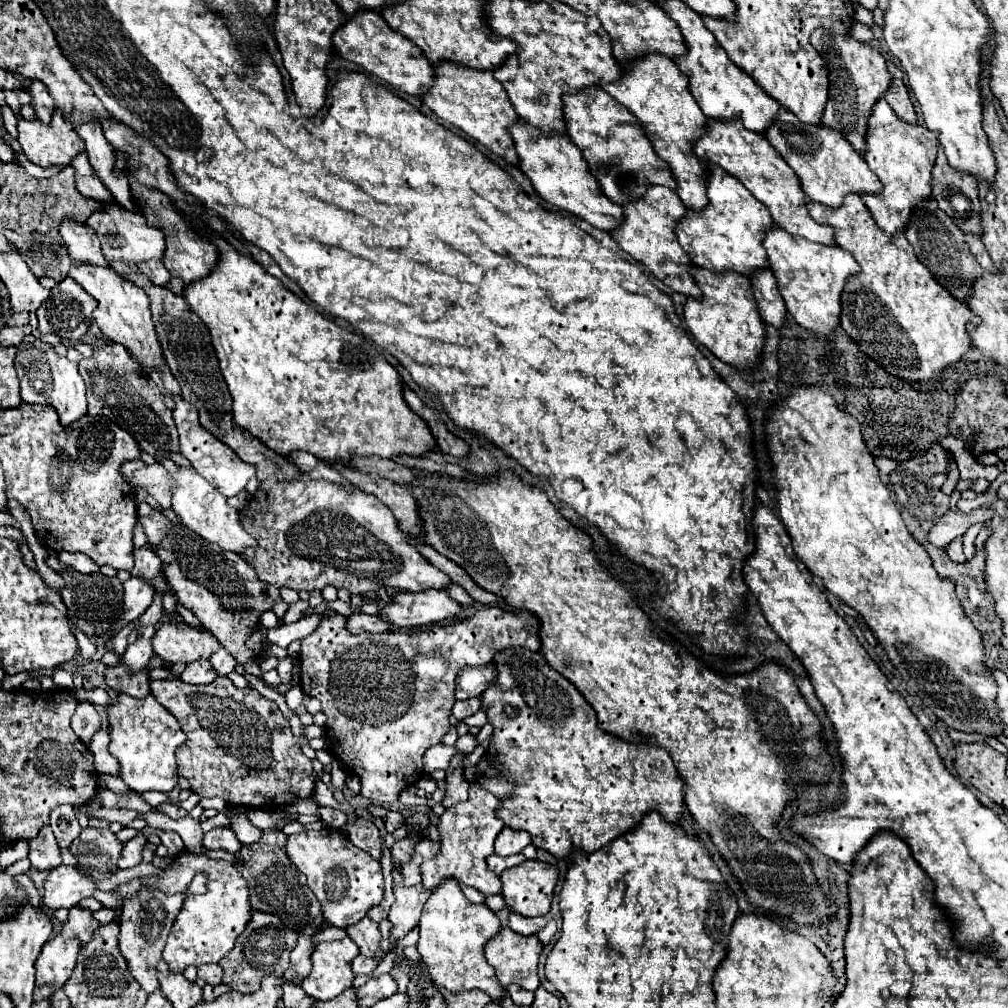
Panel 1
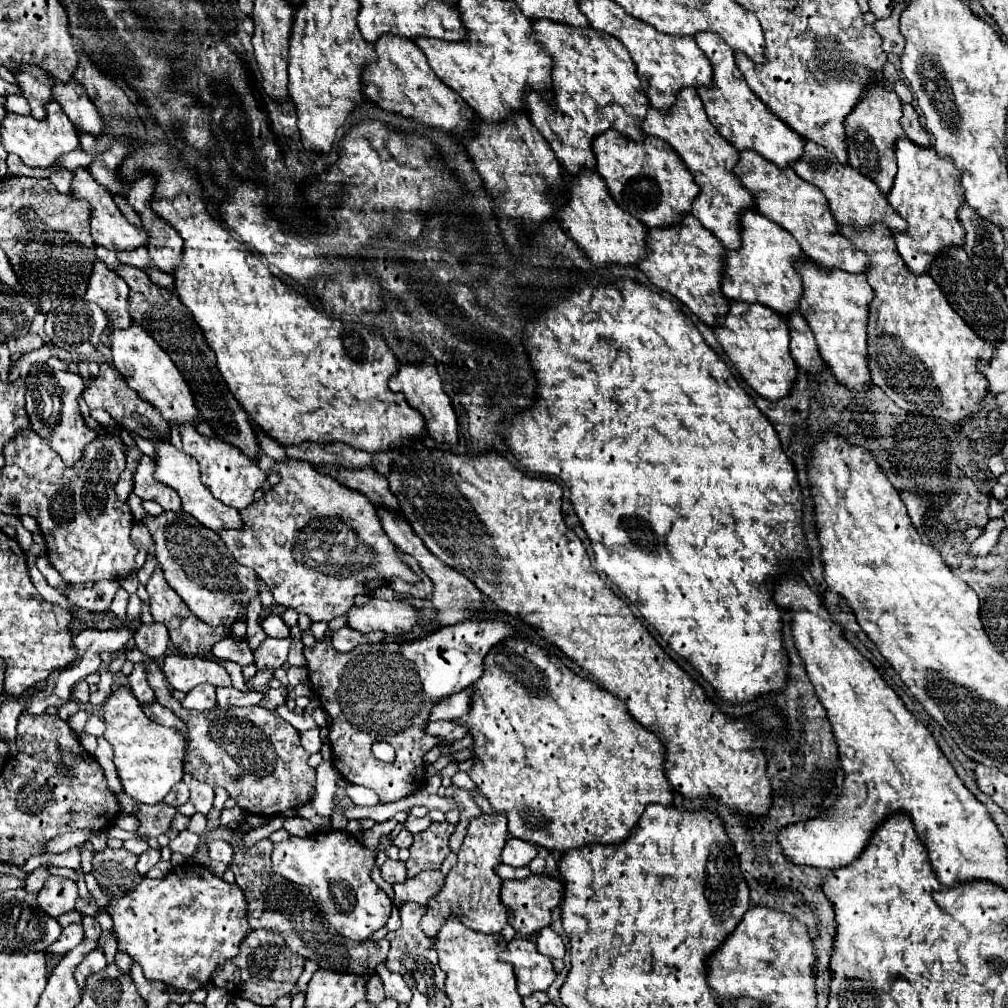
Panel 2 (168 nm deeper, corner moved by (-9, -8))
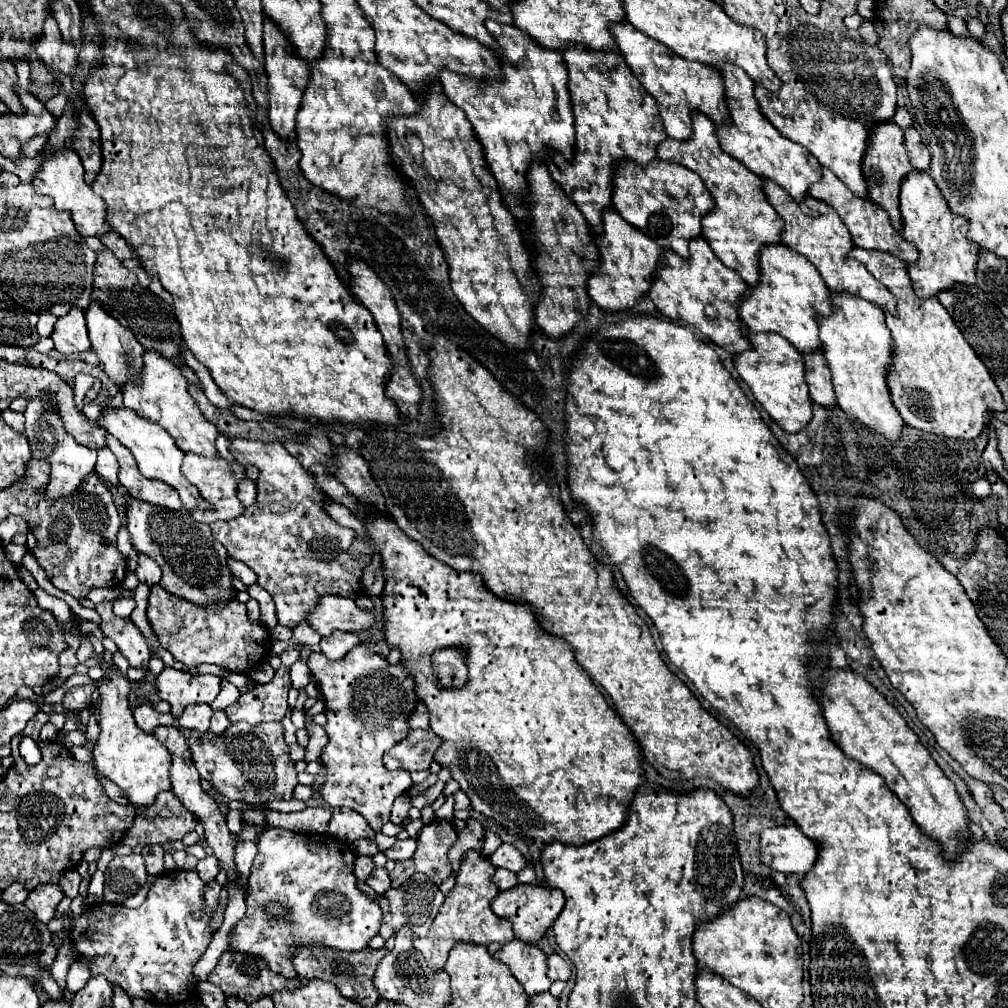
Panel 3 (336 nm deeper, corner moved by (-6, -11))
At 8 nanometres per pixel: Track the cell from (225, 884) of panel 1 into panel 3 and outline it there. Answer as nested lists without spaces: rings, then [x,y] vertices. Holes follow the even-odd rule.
[[[176,870],[166,876],[156,876],[154,884],[148,890],[146,902],[140,908],[126,908],[122,904],[96,902],[90,904],[80,916],[74,918],[70,928],[70,940],[74,944],[76,956],[80,962],[88,964],[92,976],[106,976],[108,982],[122,988],[130,998],[142,998],[156,1004],[182,1004],[192,998],[196,990],[196,978],[192,974],[194,964],[200,960],[204,950],[210,944],[212,932],[208,932],[210,916],[194,918],[196,910],[202,910],[202,892],[204,882],[194,870]]]

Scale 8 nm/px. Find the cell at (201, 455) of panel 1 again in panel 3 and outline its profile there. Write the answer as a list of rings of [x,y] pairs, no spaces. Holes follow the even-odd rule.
[[[186,454],[184,464],[182,464],[182,474],[192,480],[192,484],[198,488],[200,496],[210,502],[213,514],[210,516],[200,516],[199,511],[192,513],[193,518],[197,522],[212,524],[215,520],[228,520],[228,518],[236,518],[244,512],[244,506],[240,504],[240,500],[236,498],[236,486],[238,482],[246,476],[246,470],[242,464],[238,462],[226,462],[224,458],[204,458],[198,454]]]

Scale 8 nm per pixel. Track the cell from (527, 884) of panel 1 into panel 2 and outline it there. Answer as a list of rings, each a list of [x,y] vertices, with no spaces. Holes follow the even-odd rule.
[[[531,875],[527,879],[511,879],[511,881],[503,881],[501,885],[501,901],[507,909],[509,925],[521,935],[531,935],[543,927],[549,927],[553,909],[561,903],[561,897],[563,897],[563,883],[549,875]]]

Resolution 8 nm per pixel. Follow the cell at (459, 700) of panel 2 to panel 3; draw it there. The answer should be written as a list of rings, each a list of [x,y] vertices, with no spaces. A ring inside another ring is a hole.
[[[422,702],[416,704],[416,712],[412,712],[412,720],[408,720],[410,728],[428,728],[428,710]]]

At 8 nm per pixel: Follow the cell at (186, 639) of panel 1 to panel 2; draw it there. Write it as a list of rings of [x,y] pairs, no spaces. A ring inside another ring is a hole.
[[[181,653],[165,655],[163,673],[169,685],[183,693],[191,691],[195,685],[201,685],[201,683],[211,683],[215,687],[231,685],[231,679],[221,663],[199,655],[197,657],[187,657]]]

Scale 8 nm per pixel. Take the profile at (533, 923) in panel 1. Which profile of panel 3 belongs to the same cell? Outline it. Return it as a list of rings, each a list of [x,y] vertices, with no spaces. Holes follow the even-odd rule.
[[[550,954],[548,956],[548,976],[552,980],[564,980],[566,982],[570,978],[568,962],[562,956],[558,956],[558,954]]]

